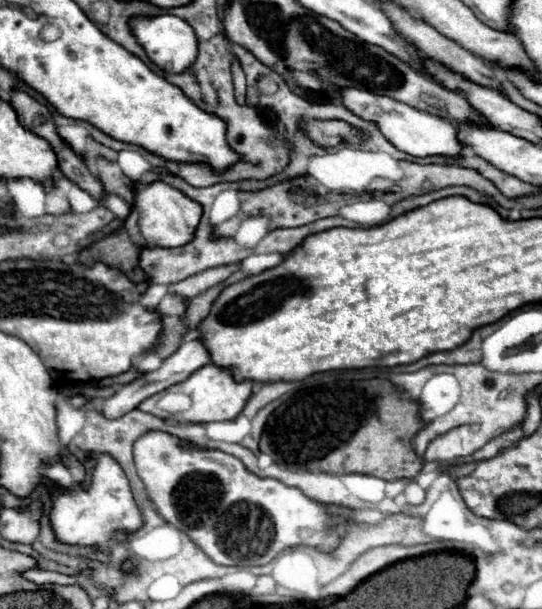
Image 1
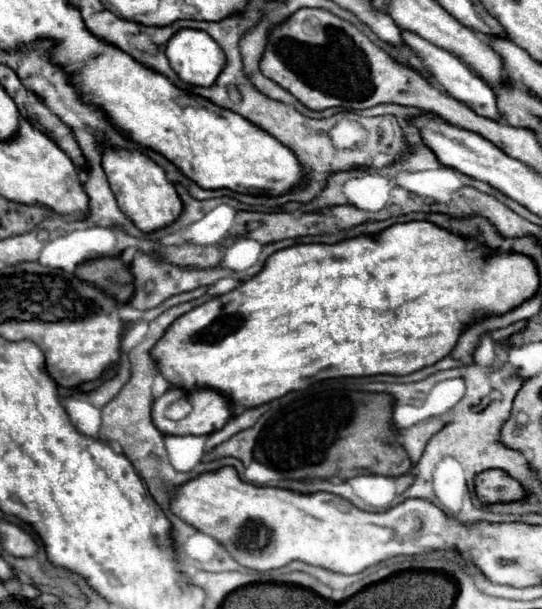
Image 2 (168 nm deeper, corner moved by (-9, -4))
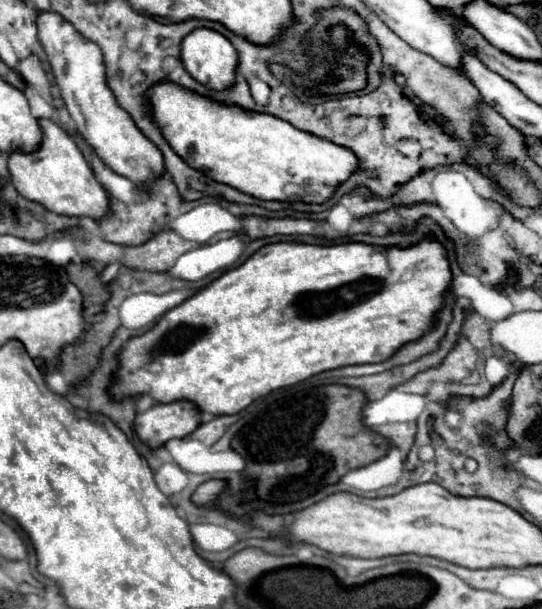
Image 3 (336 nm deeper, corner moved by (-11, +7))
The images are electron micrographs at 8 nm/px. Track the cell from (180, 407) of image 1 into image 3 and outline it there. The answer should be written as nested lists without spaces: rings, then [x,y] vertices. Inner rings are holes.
[[[192,401],[156,403],[136,417],[136,433],[148,447],[160,447],[172,437],[188,437],[202,423],[202,411]]]

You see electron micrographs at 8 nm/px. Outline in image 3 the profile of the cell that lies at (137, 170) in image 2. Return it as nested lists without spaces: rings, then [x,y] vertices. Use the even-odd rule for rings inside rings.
[[[40,13],[36,25],[38,39],[52,65],[66,111],[74,119],[84,141],[114,173],[130,179],[136,185],[156,181],[164,173],[164,157],[160,149],[152,141],[148,141],[148,137],[140,133],[140,129],[136,129],[128,113],[116,103],[110,87],[106,85],[106,69],[98,45],[80,37],[80,33],[56,13]]]

